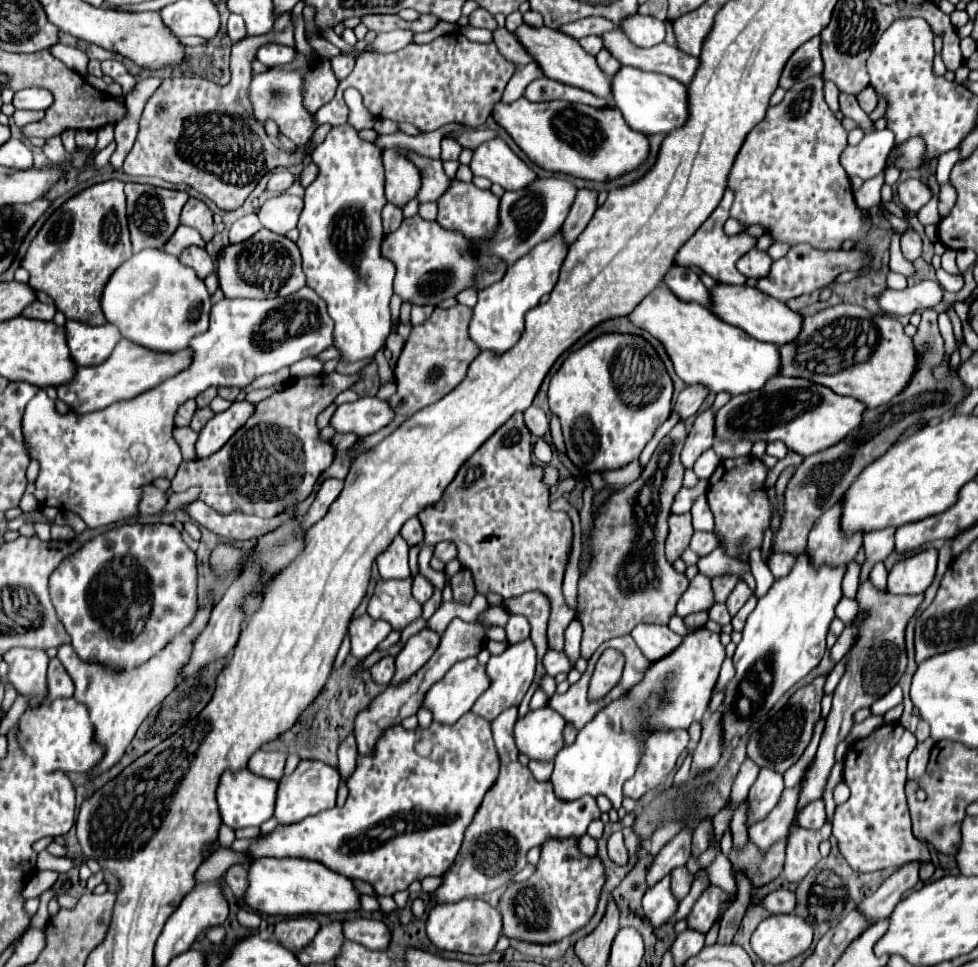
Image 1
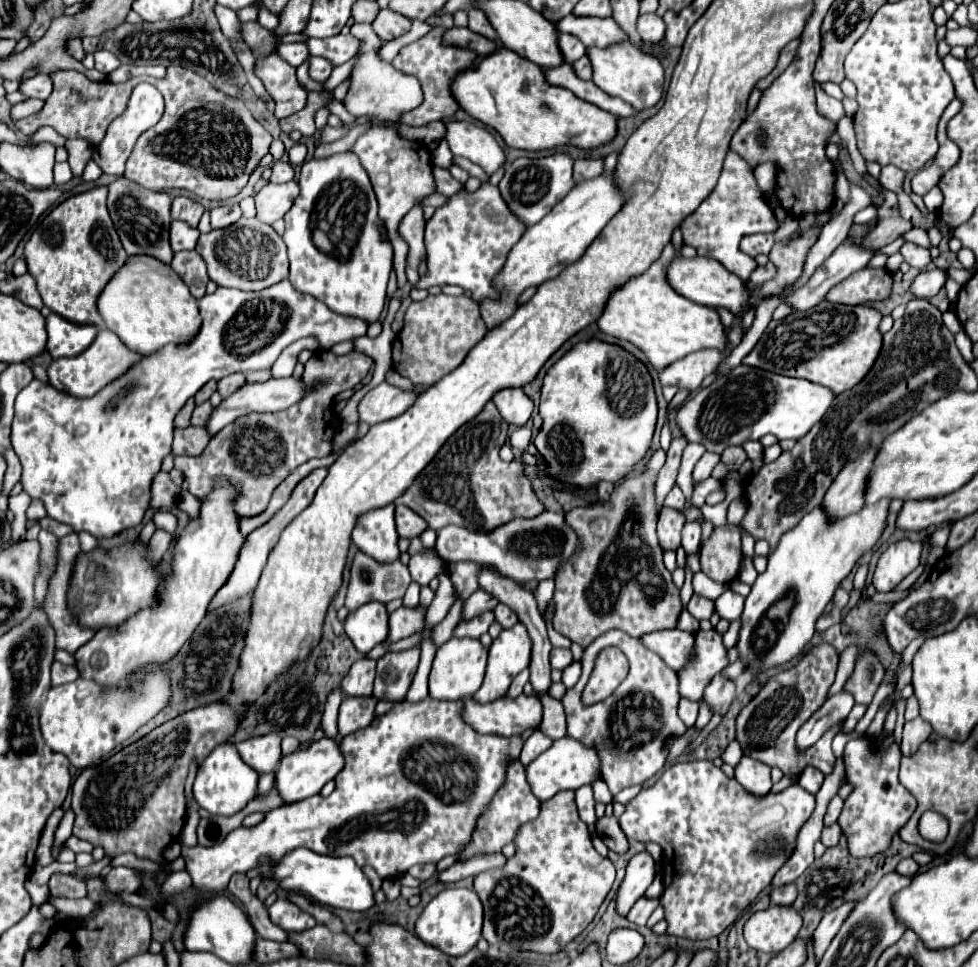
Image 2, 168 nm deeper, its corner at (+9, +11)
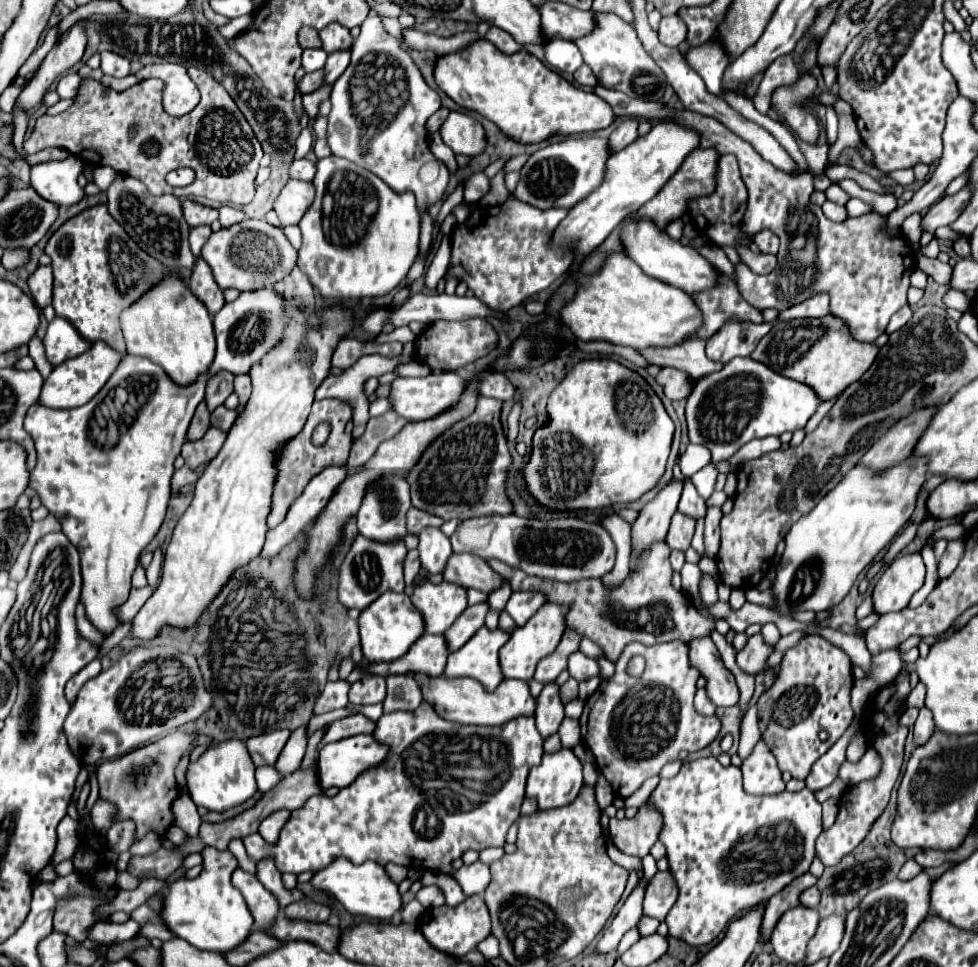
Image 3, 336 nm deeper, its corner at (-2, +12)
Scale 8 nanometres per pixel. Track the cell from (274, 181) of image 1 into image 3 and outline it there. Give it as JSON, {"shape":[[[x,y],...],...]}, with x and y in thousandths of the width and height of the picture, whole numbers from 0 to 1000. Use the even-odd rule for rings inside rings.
{"shape":[[[309,163],[309,165],[303,165],[299,172],[297,172],[297,184],[305,184],[305,186],[313,186],[317,188],[323,180],[323,170]]]}

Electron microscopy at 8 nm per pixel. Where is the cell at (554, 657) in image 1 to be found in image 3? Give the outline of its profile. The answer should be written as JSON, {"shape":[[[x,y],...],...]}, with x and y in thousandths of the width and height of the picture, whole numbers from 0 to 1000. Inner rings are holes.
{"shape":[[[587,674],[583,680],[581,680],[581,697],[595,705],[595,703],[601,703],[605,699],[613,699],[613,689],[607,680],[599,680],[595,674]]]}

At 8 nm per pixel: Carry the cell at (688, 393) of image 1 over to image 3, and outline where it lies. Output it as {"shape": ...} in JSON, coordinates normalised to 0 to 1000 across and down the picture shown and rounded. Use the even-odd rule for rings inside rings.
{"shape":[[[744,331],[738,341],[722,354],[722,368],[734,374],[746,374],[753,368],[767,368],[773,356],[787,343],[789,335]]]}

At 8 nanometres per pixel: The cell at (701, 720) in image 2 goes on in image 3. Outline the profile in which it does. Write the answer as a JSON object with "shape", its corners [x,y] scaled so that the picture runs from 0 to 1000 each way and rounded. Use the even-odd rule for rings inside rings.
{"shape":[[[714,660],[706,666],[706,685],[712,689],[718,699],[722,701],[722,716],[724,722],[732,730],[753,730],[755,728],[755,709],[748,699],[738,687],[738,680],[726,660]]]}

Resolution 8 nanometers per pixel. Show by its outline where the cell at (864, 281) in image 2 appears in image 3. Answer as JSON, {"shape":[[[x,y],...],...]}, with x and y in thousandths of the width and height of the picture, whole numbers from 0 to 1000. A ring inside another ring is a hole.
{"shape":[[[609,89],[607,95],[624,108],[630,122],[689,122],[716,137],[716,153],[732,153],[736,159],[753,159],[759,186],[765,196],[760,238],[771,243],[785,237],[798,246],[796,275],[789,283],[777,285],[759,271],[751,273],[753,298],[765,314],[775,321],[804,321],[832,304],[845,302],[849,306],[849,325],[865,333],[871,350],[879,354],[894,354],[906,341],[910,327],[926,314],[930,283],[937,279],[937,261],[928,254],[924,244],[912,242],[906,234],[906,223],[890,219],[879,225],[867,225],[863,232],[855,232],[828,207],[832,199],[830,180],[820,178],[816,182],[808,182],[793,176],[765,147],[755,143],[734,124],[706,114],[687,114],[673,105],[642,101],[640,97],[618,89]]]}

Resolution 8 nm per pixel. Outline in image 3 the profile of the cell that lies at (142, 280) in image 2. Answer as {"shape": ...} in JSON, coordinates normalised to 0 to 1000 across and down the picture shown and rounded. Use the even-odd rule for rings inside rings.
{"shape":[[[178,283],[168,287],[160,298],[151,300],[141,312],[129,319],[123,327],[131,366],[147,368],[166,378],[174,393],[184,399],[194,399],[215,381],[219,372],[219,339],[211,316],[186,294]]]}

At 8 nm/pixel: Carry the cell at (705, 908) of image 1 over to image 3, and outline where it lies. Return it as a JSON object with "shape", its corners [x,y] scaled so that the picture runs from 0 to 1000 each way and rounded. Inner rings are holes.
{"shape":[[[730,782],[699,788],[689,805],[675,807],[665,829],[679,844],[675,869],[681,875],[685,904],[695,918],[695,927],[681,947],[683,966],[706,978],[728,974],[742,962],[746,951],[789,929],[812,908],[824,904],[832,889],[832,871],[840,860],[840,834],[826,815],[818,819],[802,817],[791,823],[767,823],[759,817],[757,794],[738,792]]]}

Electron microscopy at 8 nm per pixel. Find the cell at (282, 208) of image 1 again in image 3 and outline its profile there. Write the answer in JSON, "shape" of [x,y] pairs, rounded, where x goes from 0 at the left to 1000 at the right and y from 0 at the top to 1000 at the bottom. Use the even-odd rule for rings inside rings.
{"shape":[[[297,186],[286,199],[280,211],[280,219],[290,234],[305,232],[309,228],[309,221],[313,221],[313,217],[317,215],[317,209],[321,209],[321,190]]]}

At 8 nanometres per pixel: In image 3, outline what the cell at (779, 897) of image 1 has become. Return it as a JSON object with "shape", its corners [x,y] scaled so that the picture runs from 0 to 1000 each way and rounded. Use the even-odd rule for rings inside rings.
{"shape":[[[830,916],[830,918],[822,920],[822,922],[820,922],[820,927],[818,927],[818,933],[820,933],[820,937],[834,939],[834,937],[836,937],[836,933],[838,933],[838,920],[836,920],[834,916]]]}

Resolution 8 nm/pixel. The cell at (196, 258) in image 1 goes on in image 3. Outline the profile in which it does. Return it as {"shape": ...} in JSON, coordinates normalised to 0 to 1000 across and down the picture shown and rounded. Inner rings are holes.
{"shape":[[[202,267],[200,275],[198,275],[198,281],[196,281],[196,287],[194,287],[192,294],[194,294],[196,304],[204,308],[204,312],[211,316],[215,327],[219,327],[229,316],[231,310],[227,306],[227,300],[219,292],[215,275],[207,267]]]}

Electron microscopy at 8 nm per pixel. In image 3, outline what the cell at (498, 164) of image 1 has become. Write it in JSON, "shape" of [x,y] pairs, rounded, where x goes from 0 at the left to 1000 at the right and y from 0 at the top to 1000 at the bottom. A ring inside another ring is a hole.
{"shape":[[[460,116],[456,126],[450,130],[450,141],[454,149],[464,155],[464,159],[485,161],[497,151],[493,128],[474,116]]]}

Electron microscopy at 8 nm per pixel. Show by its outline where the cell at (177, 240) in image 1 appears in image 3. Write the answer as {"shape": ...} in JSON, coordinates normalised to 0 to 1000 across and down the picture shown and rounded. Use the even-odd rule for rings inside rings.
{"shape":[[[200,234],[194,238],[194,254],[196,254],[198,265],[204,265],[204,259],[211,252],[211,248],[215,246],[215,242],[217,242],[215,234]]]}

